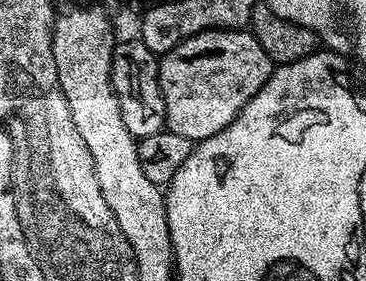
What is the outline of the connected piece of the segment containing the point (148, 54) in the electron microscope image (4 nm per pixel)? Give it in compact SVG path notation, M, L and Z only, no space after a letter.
M141 38L126 39L123 43L122 40L115 42L110 76L116 101L120 103L120 117L124 117L124 125L128 128L128 133L132 133L134 138L139 140L163 131L166 125L166 114L164 113L164 93L160 93L158 80L158 59L154 52L148 49L148 45L142 43Z

